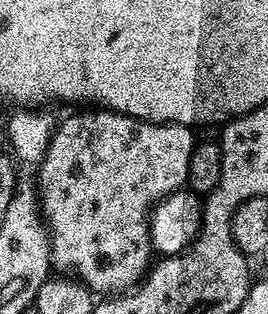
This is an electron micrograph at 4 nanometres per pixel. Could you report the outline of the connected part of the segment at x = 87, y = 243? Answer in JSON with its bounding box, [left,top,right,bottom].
[36,107,195,295]

